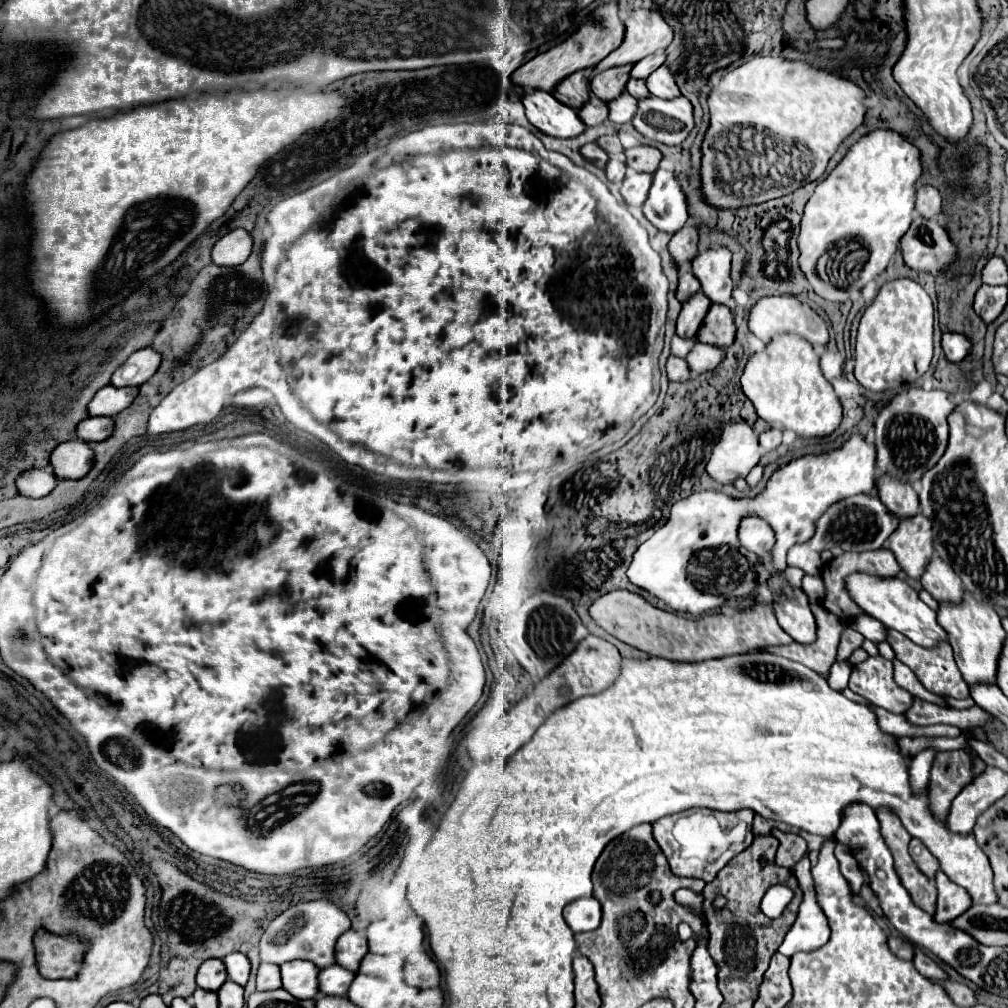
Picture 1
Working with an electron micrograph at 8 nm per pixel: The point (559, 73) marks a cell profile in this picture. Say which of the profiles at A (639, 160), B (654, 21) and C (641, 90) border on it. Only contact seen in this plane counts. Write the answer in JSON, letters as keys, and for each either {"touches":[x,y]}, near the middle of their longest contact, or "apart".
{"A":"apart","B":{"touches":[613,49]},"C":"apart"}

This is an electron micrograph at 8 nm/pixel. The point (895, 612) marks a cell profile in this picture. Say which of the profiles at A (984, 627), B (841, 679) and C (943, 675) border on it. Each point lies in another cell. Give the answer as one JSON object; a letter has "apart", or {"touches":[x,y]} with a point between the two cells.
{"A":{"touches":[940,626]},"B":"apart","C":{"touches":[913,641]}}

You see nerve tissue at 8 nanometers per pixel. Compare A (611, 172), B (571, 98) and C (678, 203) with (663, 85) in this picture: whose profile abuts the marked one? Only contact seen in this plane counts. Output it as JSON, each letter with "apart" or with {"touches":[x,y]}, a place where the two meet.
{"A":"apart","B":"apart","C":"apart"}

